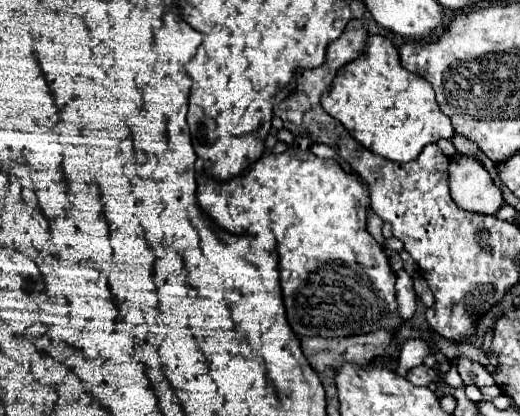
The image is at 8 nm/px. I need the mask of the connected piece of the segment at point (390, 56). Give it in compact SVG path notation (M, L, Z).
M370 35L364 53L342 67L332 87L322 95L322 107L328 115L338 119L350 131L350 135L354 135L354 139L366 149L398 163L408 163L416 159L424 145L436 143L438 139L452 139L456 133L450 119L440 111L434 97L434 89L422 77L402 67L396 45L384 35Z

